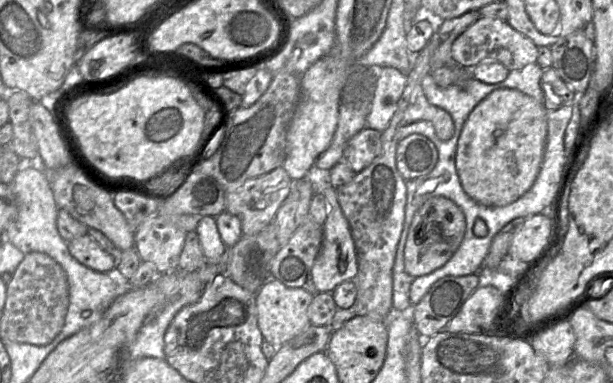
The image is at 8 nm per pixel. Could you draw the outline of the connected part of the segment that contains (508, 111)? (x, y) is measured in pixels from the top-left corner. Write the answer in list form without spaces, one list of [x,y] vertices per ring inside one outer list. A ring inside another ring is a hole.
[[[499,88],[486,96],[463,125],[456,151],[456,169],[468,196],[488,206],[506,206],[533,186],[543,161],[547,138],[543,102],[516,89]]]

